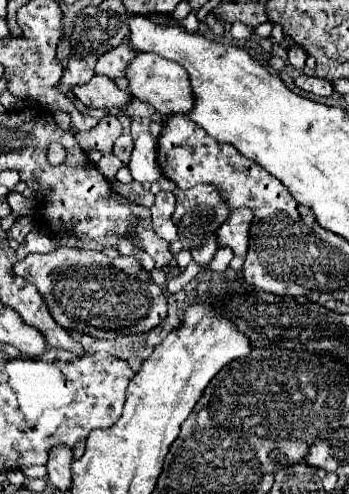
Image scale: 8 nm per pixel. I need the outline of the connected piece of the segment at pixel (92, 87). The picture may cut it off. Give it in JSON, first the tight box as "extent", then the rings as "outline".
{"extent":[73,74,131,110],"outline":[[[95,74],[85,86],[75,86],[73,94],[87,108],[111,110],[111,108],[123,108],[131,102],[129,92],[119,90],[111,78],[105,78],[101,74]]]}

